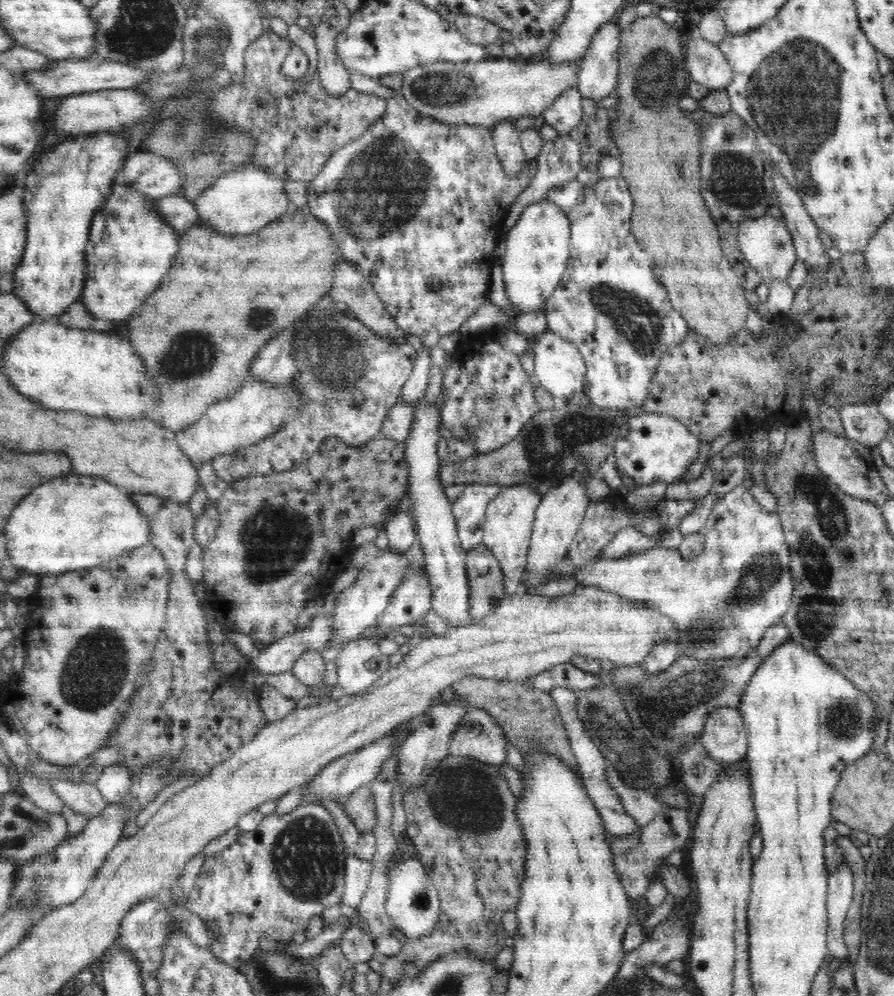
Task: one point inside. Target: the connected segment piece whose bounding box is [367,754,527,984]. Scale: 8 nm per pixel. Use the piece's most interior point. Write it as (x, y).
(463, 824)

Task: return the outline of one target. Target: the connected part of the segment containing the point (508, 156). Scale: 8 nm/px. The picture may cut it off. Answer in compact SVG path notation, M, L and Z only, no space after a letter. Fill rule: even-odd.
M506 122L490 129L496 154L508 177L518 177L524 168L524 162L529 161L521 147L520 132L515 129L515 125Z

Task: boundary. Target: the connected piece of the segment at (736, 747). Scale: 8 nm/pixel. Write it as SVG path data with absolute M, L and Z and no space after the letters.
M738 708L713 710L701 734L702 746L709 756L726 764L745 759L748 728Z

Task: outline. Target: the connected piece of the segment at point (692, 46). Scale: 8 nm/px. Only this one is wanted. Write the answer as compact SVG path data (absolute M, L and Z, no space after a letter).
M697 27L685 28L685 71L691 81L708 89L724 89L730 85L734 71L720 51L719 45L704 41Z

